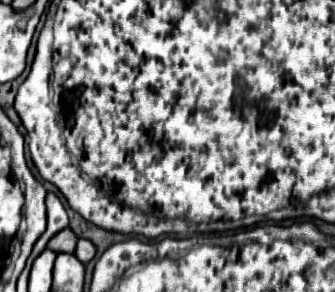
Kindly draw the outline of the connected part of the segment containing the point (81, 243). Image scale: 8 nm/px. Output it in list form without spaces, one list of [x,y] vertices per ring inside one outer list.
[[[80,238],[78,240],[78,246],[76,246],[76,250],[74,250],[74,254],[78,256],[78,260],[80,262],[90,262],[92,258],[94,258],[94,254],[96,254],[96,248],[94,248],[94,244],[90,242],[90,240],[84,240],[84,238]]]

